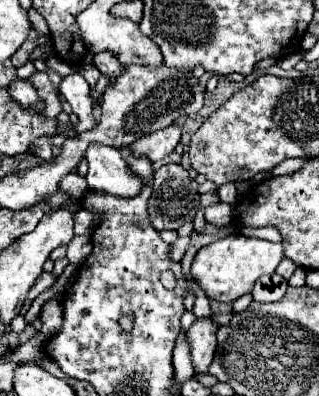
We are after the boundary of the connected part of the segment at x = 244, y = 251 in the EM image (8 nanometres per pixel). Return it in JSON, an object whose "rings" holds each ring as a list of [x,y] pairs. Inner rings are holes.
{"rings":[[[226,236],[198,250],[192,262],[192,276],[204,294],[216,302],[234,302],[236,298],[250,294],[256,280],[264,274],[272,274],[282,260],[282,244],[272,244],[258,238]]]}

